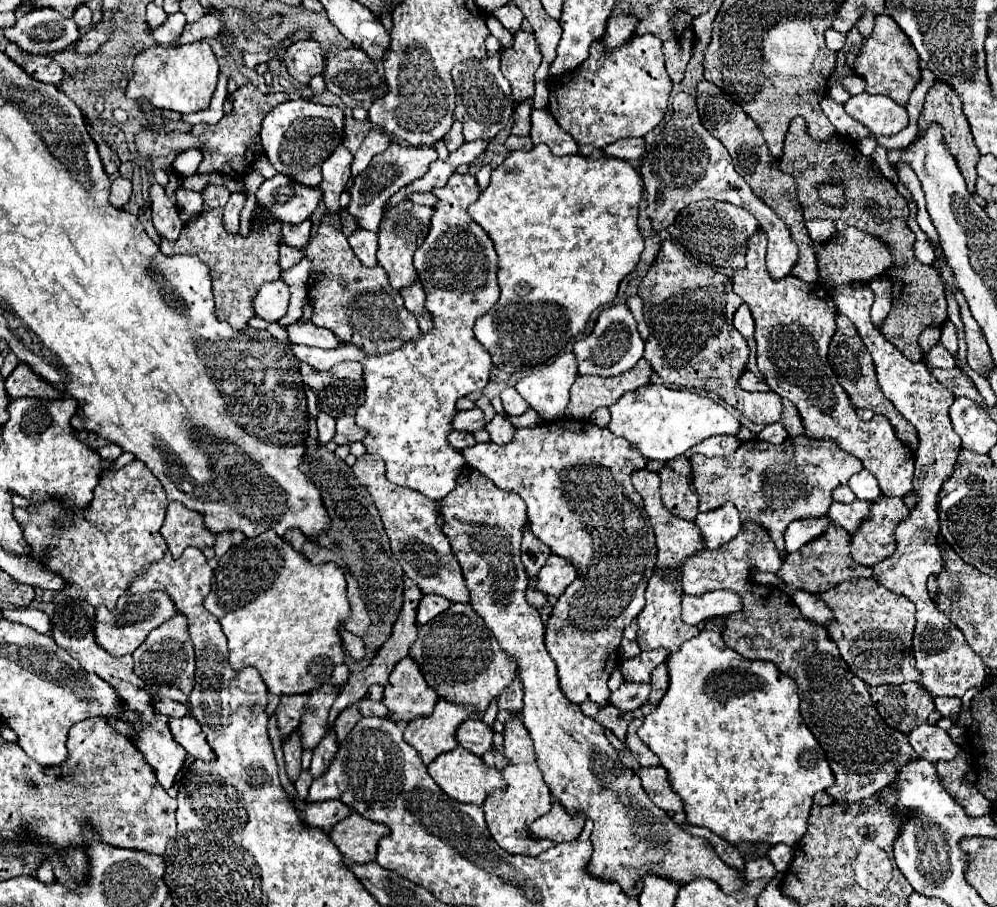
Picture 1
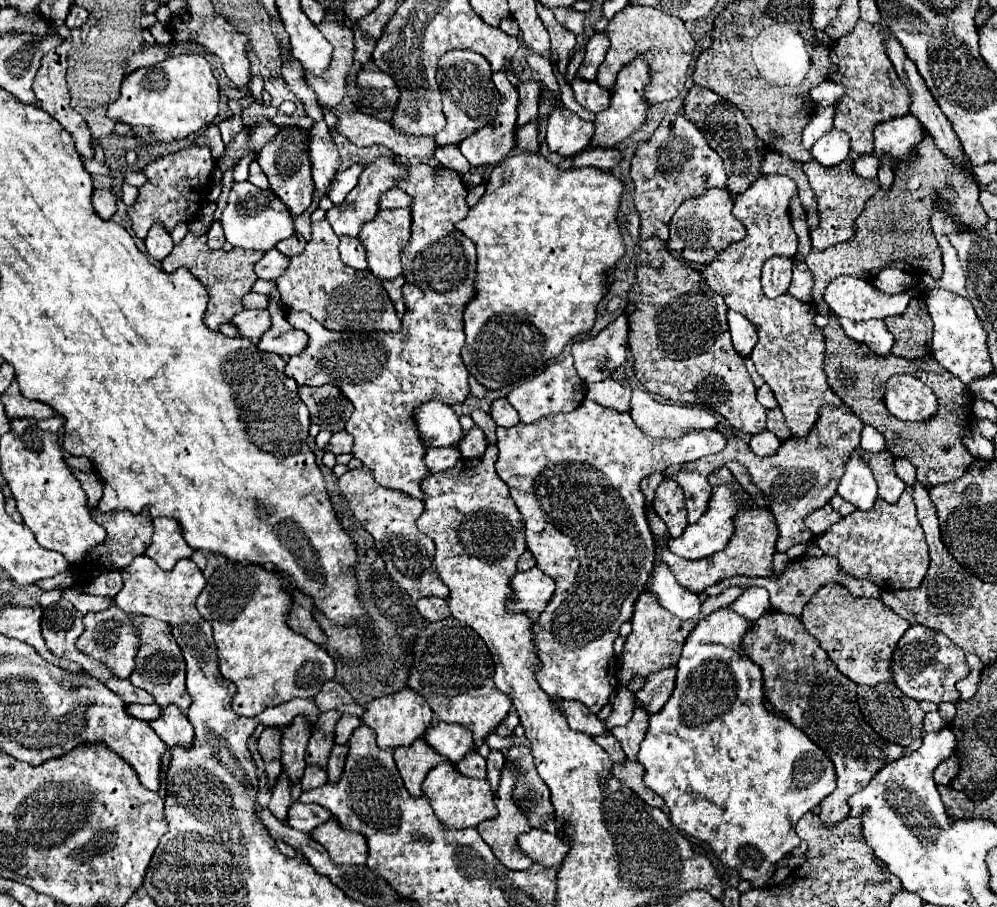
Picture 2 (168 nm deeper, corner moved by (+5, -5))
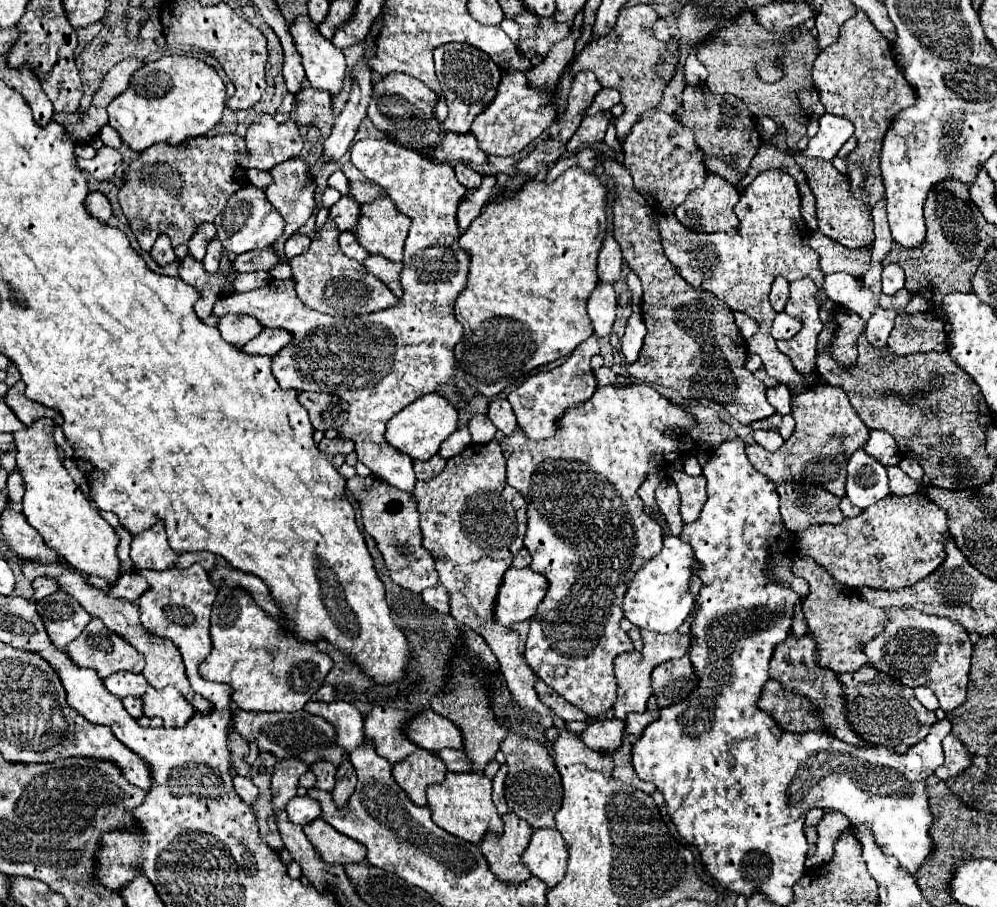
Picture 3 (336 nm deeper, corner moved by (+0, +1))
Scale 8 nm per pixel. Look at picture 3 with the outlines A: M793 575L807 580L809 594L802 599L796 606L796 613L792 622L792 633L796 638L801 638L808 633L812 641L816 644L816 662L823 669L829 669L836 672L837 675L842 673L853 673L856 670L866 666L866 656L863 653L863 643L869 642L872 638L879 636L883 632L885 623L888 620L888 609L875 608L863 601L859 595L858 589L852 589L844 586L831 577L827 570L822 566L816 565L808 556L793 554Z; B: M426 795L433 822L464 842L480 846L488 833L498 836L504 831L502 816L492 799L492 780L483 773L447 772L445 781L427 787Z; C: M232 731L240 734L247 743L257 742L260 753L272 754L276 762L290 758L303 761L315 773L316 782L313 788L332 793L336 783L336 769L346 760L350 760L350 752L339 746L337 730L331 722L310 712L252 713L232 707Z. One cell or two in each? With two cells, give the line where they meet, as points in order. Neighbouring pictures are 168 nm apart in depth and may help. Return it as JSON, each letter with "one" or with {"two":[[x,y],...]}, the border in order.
{"A":{"two":[[801,602],[801,611],[807,632]]},"B":"one","C":{"two":[[310,768],[319,760],[327,761],[336,768]]}}

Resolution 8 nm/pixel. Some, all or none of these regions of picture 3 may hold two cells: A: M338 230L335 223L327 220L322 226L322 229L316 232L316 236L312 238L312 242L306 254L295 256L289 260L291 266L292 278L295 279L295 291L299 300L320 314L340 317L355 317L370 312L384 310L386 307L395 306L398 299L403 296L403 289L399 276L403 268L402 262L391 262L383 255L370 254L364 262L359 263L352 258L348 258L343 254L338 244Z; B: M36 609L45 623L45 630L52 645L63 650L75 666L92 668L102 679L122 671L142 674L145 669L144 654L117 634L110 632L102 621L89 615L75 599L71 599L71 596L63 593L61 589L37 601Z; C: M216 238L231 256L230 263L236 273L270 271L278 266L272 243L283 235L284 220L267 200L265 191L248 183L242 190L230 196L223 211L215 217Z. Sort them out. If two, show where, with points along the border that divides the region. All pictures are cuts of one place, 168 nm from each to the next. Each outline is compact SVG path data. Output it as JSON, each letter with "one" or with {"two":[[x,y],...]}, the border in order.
{"A":{"two":[[362,263],[379,280],[397,299]]},"B":{"two":[[92,617],[78,636],[64,650]]},"C":{"two":[[270,247],[253,249],[231,256]]}}

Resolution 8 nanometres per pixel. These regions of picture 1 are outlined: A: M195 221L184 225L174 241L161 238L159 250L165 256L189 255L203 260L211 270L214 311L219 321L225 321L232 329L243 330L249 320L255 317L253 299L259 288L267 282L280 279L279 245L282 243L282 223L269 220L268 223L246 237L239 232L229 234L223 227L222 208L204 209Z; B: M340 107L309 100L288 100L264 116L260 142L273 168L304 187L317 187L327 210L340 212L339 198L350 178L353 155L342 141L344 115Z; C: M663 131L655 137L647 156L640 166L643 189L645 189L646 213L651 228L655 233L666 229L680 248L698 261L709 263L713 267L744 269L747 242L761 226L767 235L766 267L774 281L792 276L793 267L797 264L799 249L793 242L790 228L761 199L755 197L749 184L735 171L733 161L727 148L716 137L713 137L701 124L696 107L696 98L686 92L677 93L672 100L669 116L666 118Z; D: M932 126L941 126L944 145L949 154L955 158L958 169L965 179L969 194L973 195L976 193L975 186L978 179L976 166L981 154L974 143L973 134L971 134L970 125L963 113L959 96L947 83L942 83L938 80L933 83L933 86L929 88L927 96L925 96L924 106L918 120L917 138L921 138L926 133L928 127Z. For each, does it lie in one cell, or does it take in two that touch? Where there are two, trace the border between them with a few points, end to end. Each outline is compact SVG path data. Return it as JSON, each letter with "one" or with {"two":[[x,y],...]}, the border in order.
{"A":"one","B":{"two":[[343,144],[340,143],[322,162],[320,167],[321,180],[318,187]]},"C":{"two":[[759,226],[748,210],[731,202],[704,198],[687,204],[676,215],[667,229]]},"D":"one"}

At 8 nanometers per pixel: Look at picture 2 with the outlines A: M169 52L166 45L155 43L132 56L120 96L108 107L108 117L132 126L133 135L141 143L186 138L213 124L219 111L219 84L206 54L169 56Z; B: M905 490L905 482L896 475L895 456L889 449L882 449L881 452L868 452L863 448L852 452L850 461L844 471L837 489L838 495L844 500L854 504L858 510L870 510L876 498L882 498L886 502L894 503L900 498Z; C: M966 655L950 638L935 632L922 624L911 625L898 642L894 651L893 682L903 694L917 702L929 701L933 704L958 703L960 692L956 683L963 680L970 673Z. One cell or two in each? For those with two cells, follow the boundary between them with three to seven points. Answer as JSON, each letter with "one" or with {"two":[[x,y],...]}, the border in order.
{"A":{"two":[[169,57],[154,65],[137,67],[127,73]]},"B":{"two":[[857,450],[858,456],[867,465],[875,480],[879,497]]},"C":"one"}

